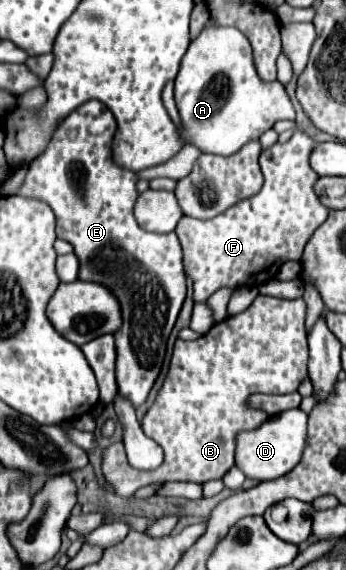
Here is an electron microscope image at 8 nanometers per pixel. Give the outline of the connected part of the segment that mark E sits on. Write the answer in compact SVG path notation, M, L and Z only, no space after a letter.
M91 100L73 110L65 120L59 122L47 148L31 162L27 178L17 194L47 202L57 218L57 238L73 244L75 254L81 262L79 280L99 282L119 298L123 326L115 332L117 346L117 386L119 396L127 398L135 408L141 406L163 366L167 338L175 326L179 310L185 300L185 272L183 272L183 250L177 234L153 234L143 230L135 216L133 206L139 198L137 180L139 176L113 160L113 134L115 118L101 102Z

